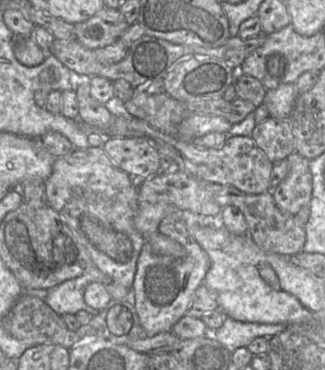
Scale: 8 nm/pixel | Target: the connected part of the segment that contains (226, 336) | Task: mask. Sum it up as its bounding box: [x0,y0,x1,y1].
[215,317,289,354]

